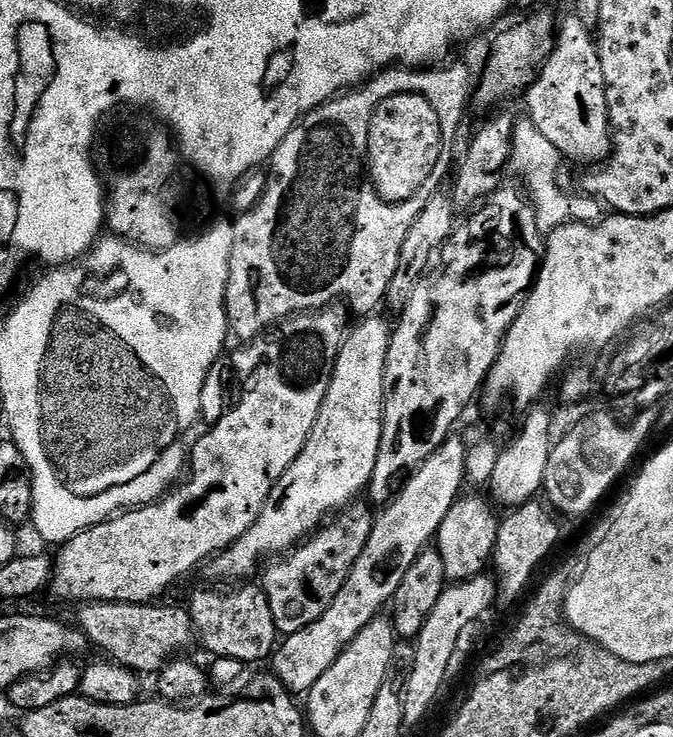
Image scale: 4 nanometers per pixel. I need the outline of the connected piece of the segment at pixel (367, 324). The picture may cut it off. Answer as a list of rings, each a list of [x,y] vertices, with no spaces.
[[[369,314],[359,323],[353,332],[351,329],[345,335],[340,346],[332,381],[310,430],[310,438],[306,438],[306,446],[302,446],[302,454],[298,454],[298,458],[290,462],[290,470],[278,478],[254,526],[211,561],[214,575],[224,580],[238,580],[234,582],[247,581],[247,576],[255,574],[256,567],[258,572],[263,556],[276,558],[295,548],[329,517],[349,507],[368,483],[373,483],[378,446],[382,442],[384,367],[390,324],[380,314]]]

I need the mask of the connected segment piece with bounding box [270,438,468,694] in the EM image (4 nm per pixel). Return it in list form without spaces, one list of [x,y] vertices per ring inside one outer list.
[[[449,438],[441,448],[434,450],[434,454],[430,454],[430,458],[426,458],[426,462],[422,462],[420,467],[403,481],[402,487],[391,497],[392,505],[381,516],[379,513],[375,517],[372,533],[362,554],[358,554],[358,562],[354,562],[342,590],[338,590],[338,598],[330,602],[326,614],[322,614],[318,622],[310,622],[310,626],[284,636],[282,643],[275,649],[270,660],[273,668],[271,671],[276,680],[289,692],[306,694],[312,689],[314,682],[318,682],[318,678],[322,678],[322,674],[340,657],[344,647],[352,642],[372,620],[377,619],[383,613],[380,612],[383,608],[385,611],[391,605],[398,586],[402,586],[402,578],[406,578],[406,570],[410,568],[414,558],[420,556],[421,552],[429,547],[430,542],[435,541],[436,532],[442,526],[442,518],[450,514],[450,510],[460,499],[462,489],[465,487],[464,467],[468,449],[465,442],[456,439]]]

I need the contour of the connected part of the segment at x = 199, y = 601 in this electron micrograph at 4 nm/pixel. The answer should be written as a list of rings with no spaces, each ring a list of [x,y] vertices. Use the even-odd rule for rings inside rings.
[[[244,584],[228,594],[198,590],[186,602],[197,643],[217,659],[250,664],[255,658],[267,659],[278,642],[268,596],[259,586]],[[277,639],[277,640],[276,640]]]

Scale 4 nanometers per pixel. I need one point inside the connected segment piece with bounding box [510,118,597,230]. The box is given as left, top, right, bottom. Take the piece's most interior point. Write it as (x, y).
(533, 157)

